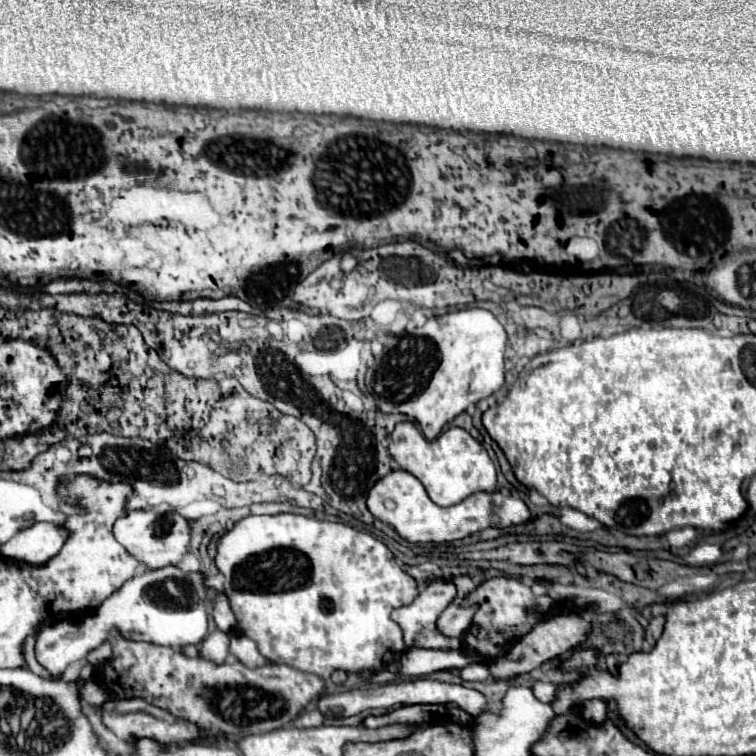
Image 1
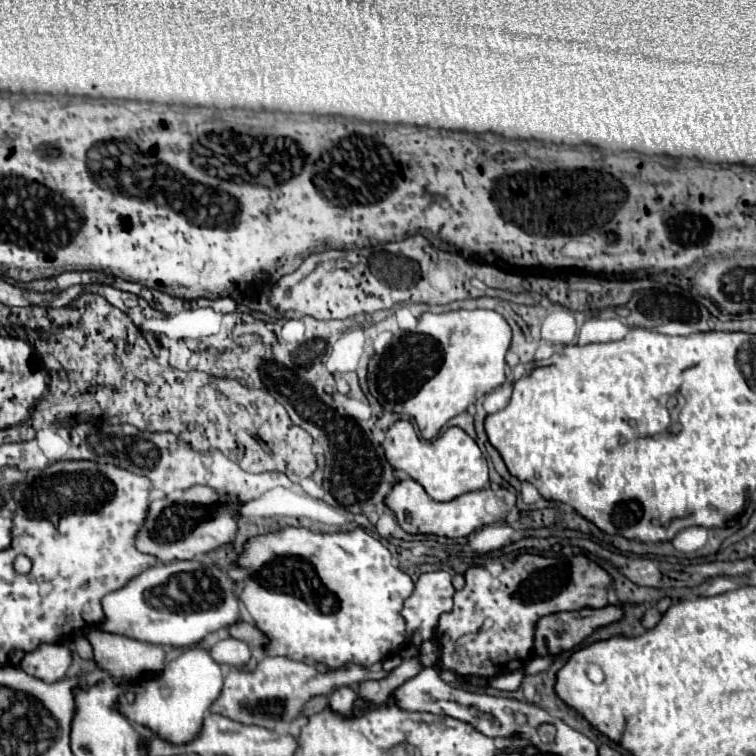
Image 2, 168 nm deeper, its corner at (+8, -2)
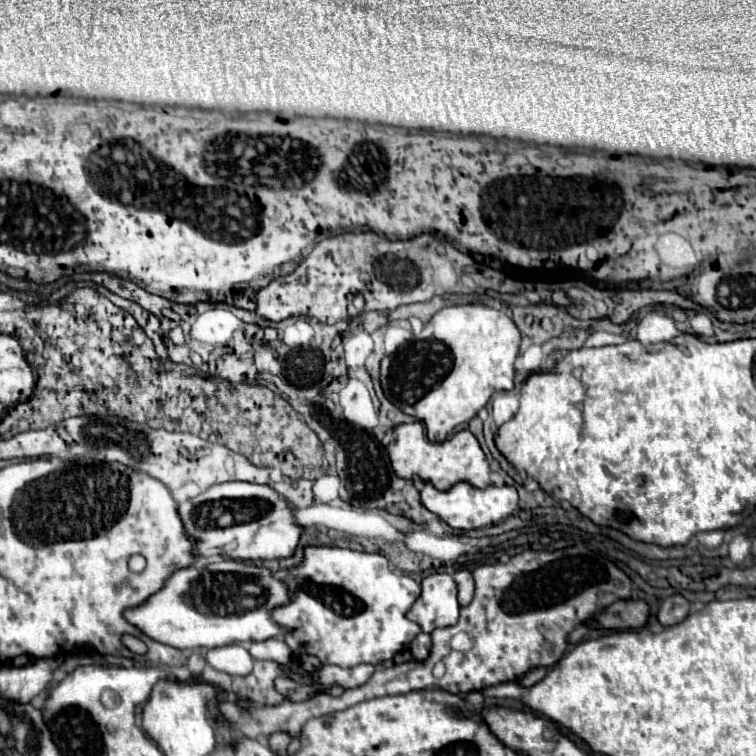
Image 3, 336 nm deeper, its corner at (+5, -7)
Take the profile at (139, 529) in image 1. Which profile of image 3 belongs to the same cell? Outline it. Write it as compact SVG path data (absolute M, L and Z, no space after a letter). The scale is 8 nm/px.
M231 481L211 485L199 495L177 503L185 535L193 541L195 557L223 555L237 561L291 557L301 535L301 527L291 515L291 507L267 485Z

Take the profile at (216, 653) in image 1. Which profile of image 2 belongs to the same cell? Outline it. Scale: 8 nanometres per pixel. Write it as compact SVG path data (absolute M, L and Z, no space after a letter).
M196 646L184 650L176 660L168 662L162 672L140 680L134 692L136 700L126 708L126 718L134 724L148 726L164 742L186 744L188 740L196 740L196 736L200 736L204 716L222 692L222 672L210 652Z

